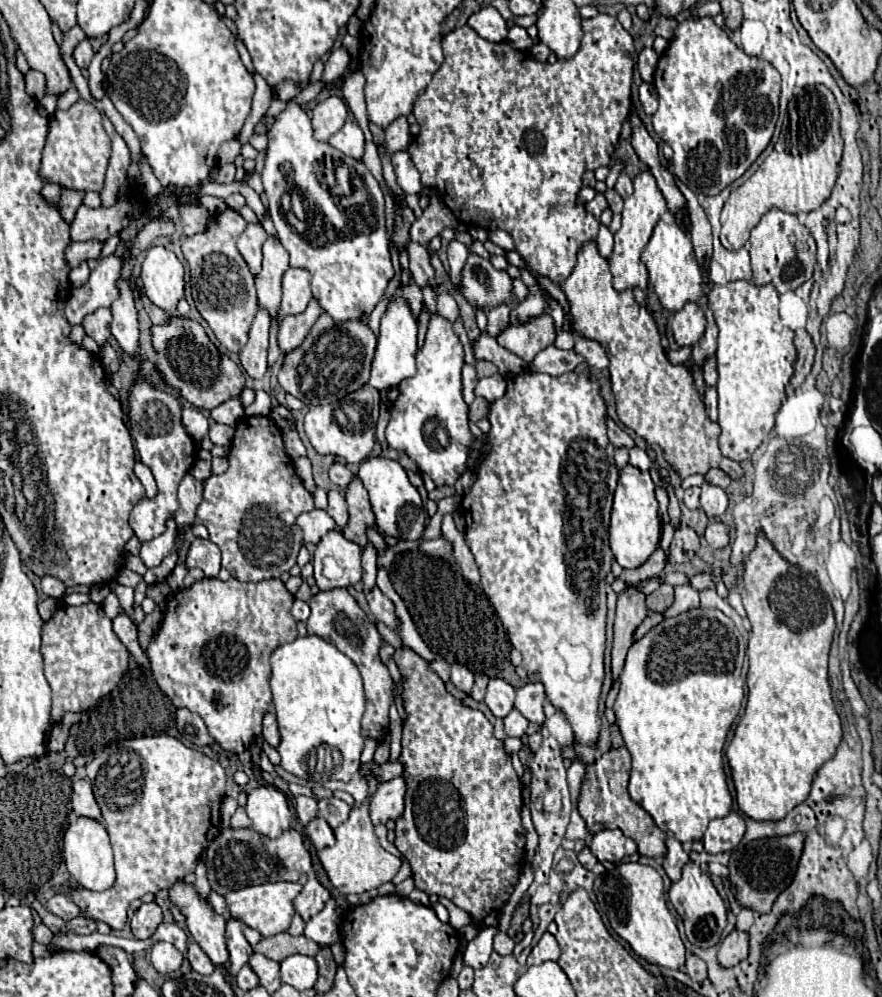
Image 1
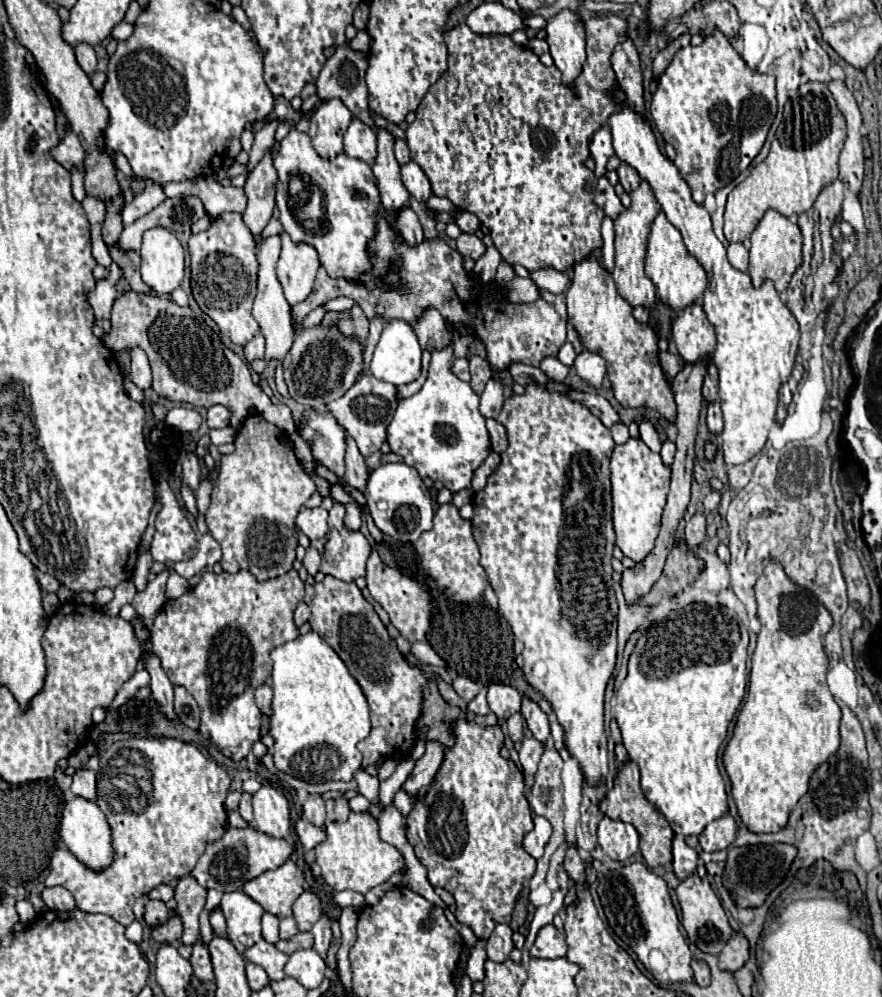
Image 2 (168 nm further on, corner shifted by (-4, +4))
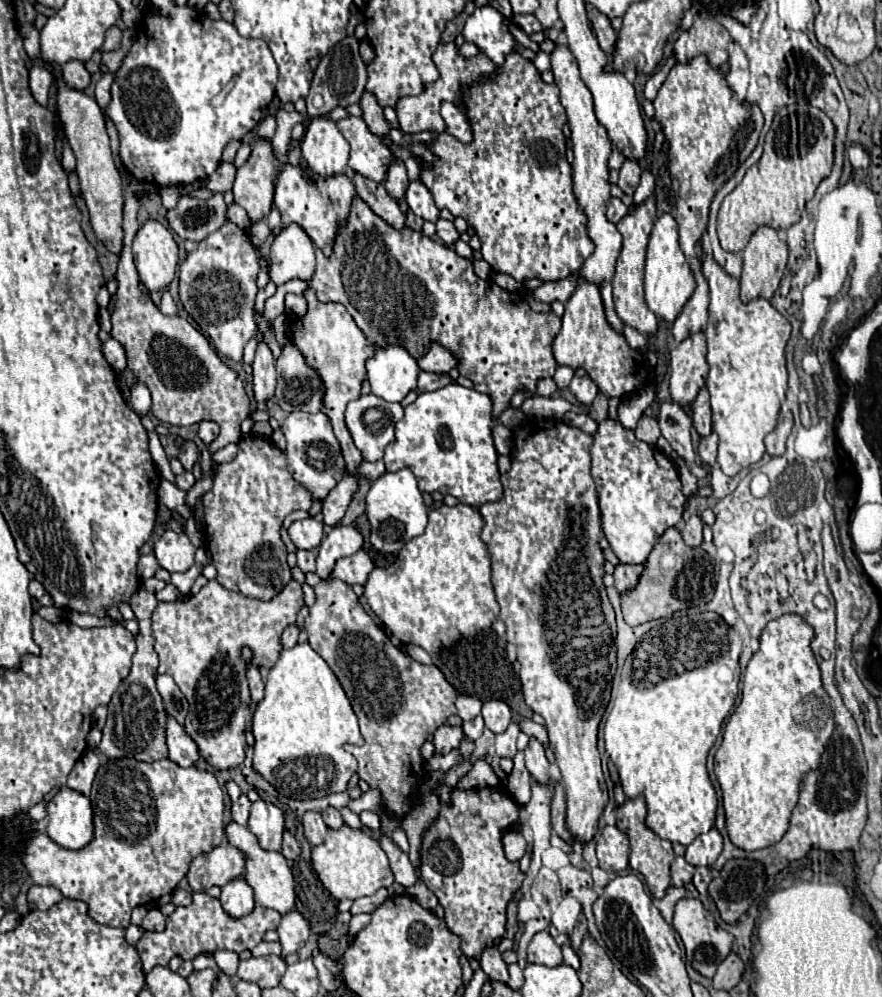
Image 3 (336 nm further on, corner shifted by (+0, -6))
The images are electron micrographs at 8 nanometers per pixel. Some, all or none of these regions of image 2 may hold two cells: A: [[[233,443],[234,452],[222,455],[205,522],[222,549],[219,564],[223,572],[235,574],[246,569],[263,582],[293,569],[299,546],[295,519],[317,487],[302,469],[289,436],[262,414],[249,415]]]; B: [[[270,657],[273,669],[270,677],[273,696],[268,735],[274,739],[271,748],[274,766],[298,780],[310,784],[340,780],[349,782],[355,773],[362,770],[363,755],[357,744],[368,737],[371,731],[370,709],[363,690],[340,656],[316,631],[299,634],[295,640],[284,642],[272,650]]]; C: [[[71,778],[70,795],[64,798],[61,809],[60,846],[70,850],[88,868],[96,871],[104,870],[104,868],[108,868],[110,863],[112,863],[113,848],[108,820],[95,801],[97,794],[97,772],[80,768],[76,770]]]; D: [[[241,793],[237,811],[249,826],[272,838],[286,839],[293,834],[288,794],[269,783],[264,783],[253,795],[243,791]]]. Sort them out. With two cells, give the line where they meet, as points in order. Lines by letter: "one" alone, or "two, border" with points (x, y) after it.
A: one
B: one
C: two, border (69, 795), (74, 794), (94, 801)
D: two, border (253, 795), (252, 810), (252, 825)

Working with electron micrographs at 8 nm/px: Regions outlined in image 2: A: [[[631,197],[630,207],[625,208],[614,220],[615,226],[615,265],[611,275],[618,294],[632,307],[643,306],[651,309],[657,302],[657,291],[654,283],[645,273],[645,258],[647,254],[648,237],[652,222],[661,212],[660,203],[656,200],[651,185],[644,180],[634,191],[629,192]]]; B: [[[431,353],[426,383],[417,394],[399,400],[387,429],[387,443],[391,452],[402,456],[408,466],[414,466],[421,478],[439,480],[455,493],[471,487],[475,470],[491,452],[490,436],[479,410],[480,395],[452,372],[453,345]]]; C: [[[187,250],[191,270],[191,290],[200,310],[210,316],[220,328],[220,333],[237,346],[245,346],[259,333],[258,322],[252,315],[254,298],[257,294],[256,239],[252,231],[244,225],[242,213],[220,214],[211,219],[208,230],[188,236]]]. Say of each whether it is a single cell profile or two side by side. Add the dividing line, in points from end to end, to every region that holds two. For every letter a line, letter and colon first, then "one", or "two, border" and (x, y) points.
A: one
B: one
C: one

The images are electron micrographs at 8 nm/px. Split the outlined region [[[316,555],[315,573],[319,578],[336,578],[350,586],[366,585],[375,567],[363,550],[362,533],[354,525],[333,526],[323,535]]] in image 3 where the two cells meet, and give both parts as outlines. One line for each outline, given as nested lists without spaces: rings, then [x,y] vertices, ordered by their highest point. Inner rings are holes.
[[[354,525],[333,526],[328,534],[323,535],[316,552],[316,574],[321,579],[329,579],[335,562],[344,557],[352,556],[363,549],[363,537],[359,528]]]
[[[361,549],[352,556],[338,559],[330,572],[330,578],[342,580],[350,586],[366,585],[367,578],[374,567],[370,556]]]

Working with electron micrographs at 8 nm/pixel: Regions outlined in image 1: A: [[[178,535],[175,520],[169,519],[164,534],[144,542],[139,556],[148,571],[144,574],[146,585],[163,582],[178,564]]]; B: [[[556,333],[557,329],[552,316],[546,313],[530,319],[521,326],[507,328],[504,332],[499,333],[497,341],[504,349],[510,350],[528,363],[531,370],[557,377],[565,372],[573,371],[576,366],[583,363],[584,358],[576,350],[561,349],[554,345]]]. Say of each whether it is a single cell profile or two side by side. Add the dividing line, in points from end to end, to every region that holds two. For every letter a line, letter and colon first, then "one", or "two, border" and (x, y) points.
A: two, border (175, 547), (156, 567), (148, 569)
B: two, border (553, 345), (547, 345), (529, 364)

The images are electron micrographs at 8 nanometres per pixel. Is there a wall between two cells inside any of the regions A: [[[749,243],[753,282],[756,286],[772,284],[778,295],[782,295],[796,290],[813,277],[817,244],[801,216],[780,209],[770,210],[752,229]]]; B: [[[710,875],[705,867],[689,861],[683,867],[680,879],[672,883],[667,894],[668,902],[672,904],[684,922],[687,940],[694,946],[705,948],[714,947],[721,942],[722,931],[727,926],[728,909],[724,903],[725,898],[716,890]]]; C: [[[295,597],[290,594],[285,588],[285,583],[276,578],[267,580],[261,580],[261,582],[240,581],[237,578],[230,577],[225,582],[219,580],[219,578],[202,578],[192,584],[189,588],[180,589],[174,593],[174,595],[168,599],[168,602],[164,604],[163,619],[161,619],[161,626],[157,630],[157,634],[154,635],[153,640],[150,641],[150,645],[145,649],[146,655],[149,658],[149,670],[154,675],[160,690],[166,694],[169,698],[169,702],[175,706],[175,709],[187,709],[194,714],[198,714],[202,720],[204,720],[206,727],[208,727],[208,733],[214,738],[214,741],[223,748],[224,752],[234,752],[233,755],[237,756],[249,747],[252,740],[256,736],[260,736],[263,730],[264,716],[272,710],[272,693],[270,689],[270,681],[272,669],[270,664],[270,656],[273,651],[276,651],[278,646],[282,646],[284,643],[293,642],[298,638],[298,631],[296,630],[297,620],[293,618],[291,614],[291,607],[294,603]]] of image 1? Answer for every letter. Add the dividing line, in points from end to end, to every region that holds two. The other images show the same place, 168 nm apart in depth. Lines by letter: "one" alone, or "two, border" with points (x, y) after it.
A: one
B: one
C: one

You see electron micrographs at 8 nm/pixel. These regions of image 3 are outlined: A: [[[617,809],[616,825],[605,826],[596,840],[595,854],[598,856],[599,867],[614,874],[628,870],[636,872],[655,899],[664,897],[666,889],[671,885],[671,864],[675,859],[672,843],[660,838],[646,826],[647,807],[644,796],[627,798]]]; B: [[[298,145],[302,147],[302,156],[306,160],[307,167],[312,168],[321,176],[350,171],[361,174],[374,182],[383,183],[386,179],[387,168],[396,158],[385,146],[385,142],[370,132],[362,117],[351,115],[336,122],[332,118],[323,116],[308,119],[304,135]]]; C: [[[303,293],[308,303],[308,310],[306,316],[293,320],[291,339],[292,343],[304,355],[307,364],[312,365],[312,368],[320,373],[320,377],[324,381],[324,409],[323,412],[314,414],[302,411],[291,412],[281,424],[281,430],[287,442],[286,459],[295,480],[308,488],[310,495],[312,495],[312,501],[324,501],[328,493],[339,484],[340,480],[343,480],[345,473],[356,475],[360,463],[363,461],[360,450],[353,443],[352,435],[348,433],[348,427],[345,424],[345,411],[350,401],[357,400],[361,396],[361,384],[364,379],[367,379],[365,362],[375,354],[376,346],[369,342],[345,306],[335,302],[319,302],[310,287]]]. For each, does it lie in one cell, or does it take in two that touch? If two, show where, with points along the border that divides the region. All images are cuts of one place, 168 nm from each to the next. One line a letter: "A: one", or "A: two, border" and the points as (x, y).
A: two, border (615, 826), (621, 829), (628, 838), (629, 869)
B: two, border (336, 122), (337, 129), (349, 146), (346, 163), (348, 171)
C: two, border (322, 412), (329, 420), (333, 434), (337, 439), (346, 472)

